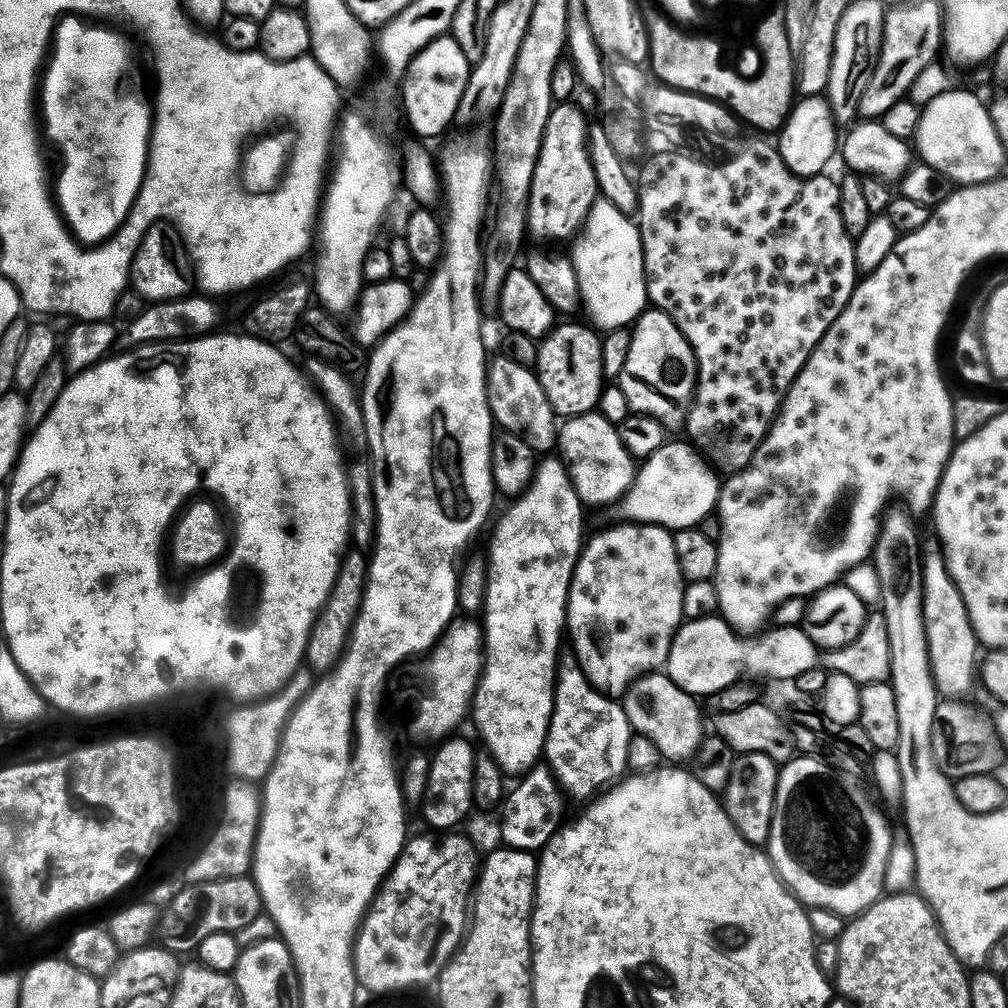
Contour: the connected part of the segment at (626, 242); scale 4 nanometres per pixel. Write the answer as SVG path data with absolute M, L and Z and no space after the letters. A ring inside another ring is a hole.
M597 198L592 201L582 235L576 242L572 264L576 267L574 275L580 302L593 321L590 322L602 332L633 325L645 313L649 303L648 281L643 278L629 280L632 274L640 276L644 273L644 247L637 221L614 206L613 202ZM607 271L610 277L621 280L606 280Z

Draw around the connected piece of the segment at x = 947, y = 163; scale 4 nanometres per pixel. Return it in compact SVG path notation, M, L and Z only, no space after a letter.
M949 90L925 105L919 113L915 142L919 159L942 170L953 185L984 184L1003 173L1006 149L1001 146L989 107L972 92Z

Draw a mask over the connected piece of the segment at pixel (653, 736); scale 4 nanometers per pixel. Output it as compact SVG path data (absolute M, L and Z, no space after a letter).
M649 674L640 677L628 689L622 700L624 712L628 716L628 721L632 724L633 733L648 736L659 750L661 757L668 762L691 761L698 749L700 749L701 740L705 739L704 720L700 717L700 708L696 705L696 702L698 700L695 695L681 690L666 674Z

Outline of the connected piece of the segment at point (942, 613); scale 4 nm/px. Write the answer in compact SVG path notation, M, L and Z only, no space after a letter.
M932 546L922 552L922 583L924 586L924 625L928 639L928 657L936 687L945 697L964 698L972 688L972 675L978 672L978 641L968 618L968 611L958 588L950 579L943 553Z

